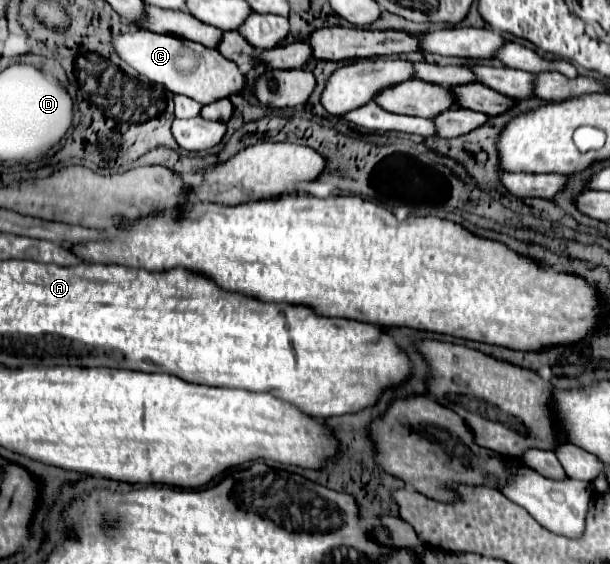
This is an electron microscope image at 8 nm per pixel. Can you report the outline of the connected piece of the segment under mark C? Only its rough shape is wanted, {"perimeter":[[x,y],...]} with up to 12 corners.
{"perimeter":[[133,29],[113,39],[137,73],[201,105],[247,83],[217,49]]}

